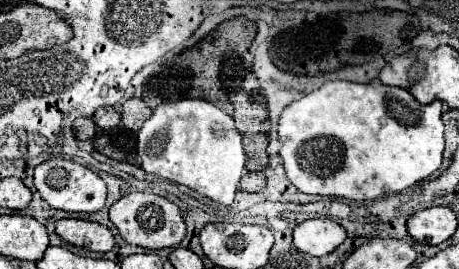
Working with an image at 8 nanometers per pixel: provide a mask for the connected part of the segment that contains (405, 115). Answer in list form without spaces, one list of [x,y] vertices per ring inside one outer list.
[[[379,79],[361,85],[361,83],[351,83],[351,81],[327,81],[323,83],[319,89],[303,95],[301,99],[293,101],[291,105],[287,105],[281,113],[279,119],[279,141],[281,141],[281,151],[279,155],[283,157],[283,165],[285,165],[285,173],[287,179],[303,193],[311,193],[311,195],[331,195],[331,197],[345,197],[351,201],[375,201],[387,193],[401,193],[403,189],[427,179],[429,175],[433,175],[439,167],[441,167],[441,157],[443,157],[443,121],[441,121],[441,111],[443,103],[441,101],[433,101],[429,105],[421,105],[409,91],[399,89],[399,87],[391,87],[391,85],[383,85]]]

